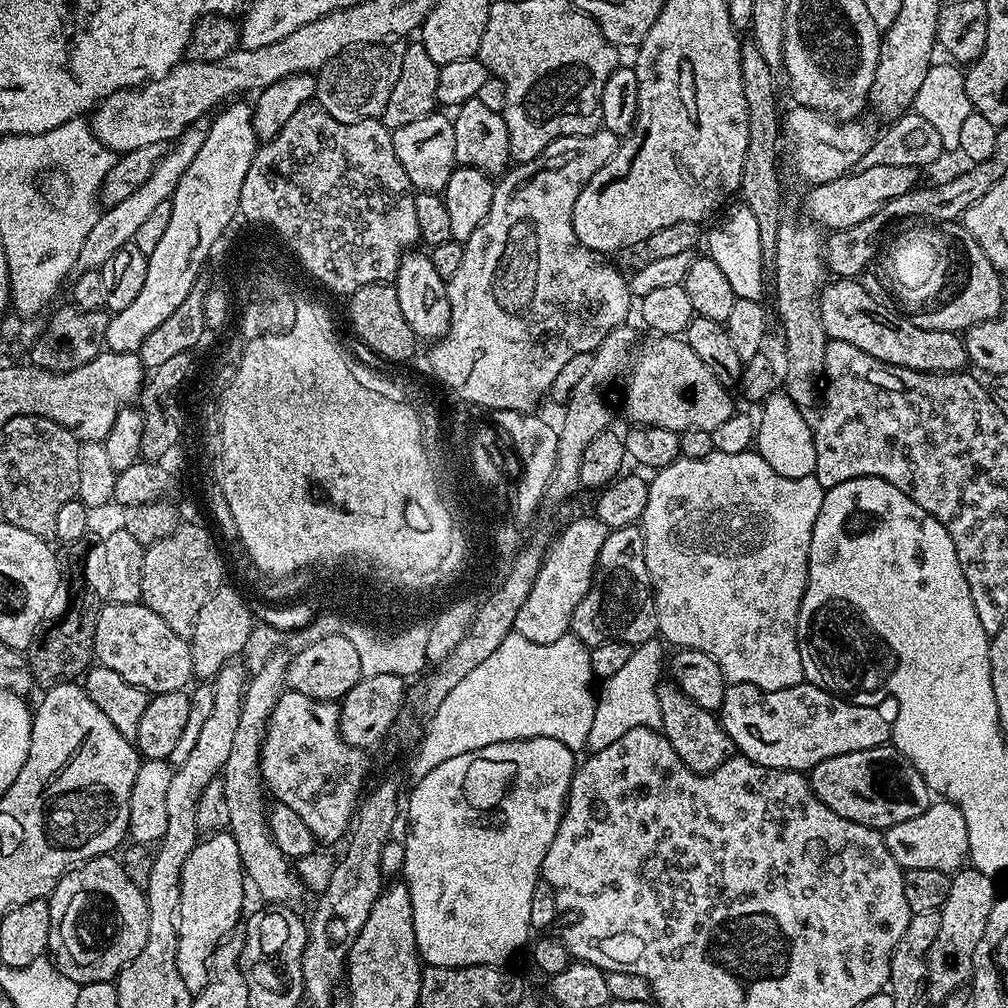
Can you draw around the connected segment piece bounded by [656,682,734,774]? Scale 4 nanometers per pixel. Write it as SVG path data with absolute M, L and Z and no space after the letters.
M662 682L656 688L658 694L658 710L660 711L660 728L665 738L674 746L678 758L686 762L691 772L707 774L718 770L722 762L726 762L733 755L732 740L724 732L720 725L720 717L717 713L708 712L702 706L695 704L675 683Z

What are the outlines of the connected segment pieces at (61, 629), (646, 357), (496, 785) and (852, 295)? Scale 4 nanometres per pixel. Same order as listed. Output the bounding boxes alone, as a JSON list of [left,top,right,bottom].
[[26,599,98,685],[624,335,734,433],[402,738,578,936],[818,278,969,374]]

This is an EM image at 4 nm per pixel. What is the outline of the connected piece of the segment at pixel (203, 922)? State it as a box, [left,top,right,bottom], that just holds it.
[176,830,246,994]

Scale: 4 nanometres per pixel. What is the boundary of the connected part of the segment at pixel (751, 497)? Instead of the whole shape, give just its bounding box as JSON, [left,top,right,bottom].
[642,450,826,692]

